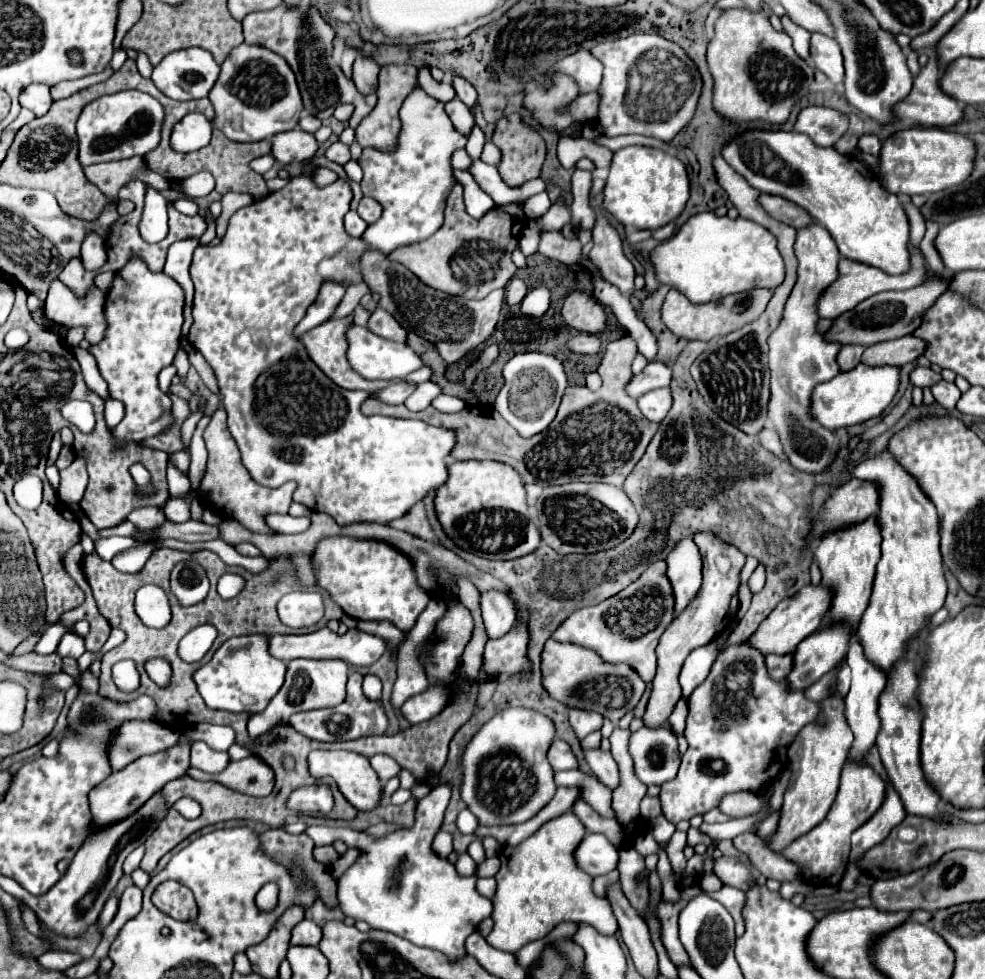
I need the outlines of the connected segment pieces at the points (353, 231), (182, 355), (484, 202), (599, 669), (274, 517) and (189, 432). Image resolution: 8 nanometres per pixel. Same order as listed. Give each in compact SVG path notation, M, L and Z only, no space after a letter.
M350 210L350 212L346 214L344 226L346 226L346 230L350 232L350 236L354 236L354 238L360 238L360 236L364 234L364 230L368 228L368 224L358 216L356 210Z
M178 348L178 352L176 352L176 356L174 356L174 362L172 362L172 364L176 366L178 376L180 376L180 378L186 378L188 368L190 368L190 362L188 362L188 354L186 354L182 348Z
M454 169L454 178L464 186L464 202L466 212L472 218L482 218L490 208L494 208L494 200L474 182L474 178L466 171Z
M548 640L542 650L542 684L550 698L562 702L566 708L578 708L586 712L598 712L612 724L632 712L644 694L646 684L628 668L628 664L608 664L596 656L596 652L570 644Z
M268 514L265 520L271 529L282 534L305 531L311 523L309 517L292 517L289 514Z
M200 398L200 404L198 404L198 412L193 413L188 420L181 426L182 440L184 442L184 449L189 451L189 444L192 438L193 432L196 429L197 423L204 416L204 408L206 408L206 398Z

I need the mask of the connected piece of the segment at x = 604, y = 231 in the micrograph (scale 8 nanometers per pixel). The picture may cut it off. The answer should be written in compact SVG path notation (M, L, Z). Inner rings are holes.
M590 198L590 208L596 214L596 224L592 230L594 248L588 256L592 256L592 262L602 270L602 276L610 284L618 286L624 296L628 296L634 290L634 266L624 256L622 238L618 230L610 224L608 214L600 204L602 198Z

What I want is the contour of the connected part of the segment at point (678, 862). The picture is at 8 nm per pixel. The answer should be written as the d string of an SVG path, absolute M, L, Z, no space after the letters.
M676 830L670 844L668 844L668 848L666 848L666 854L668 854L670 864L672 864L674 874L682 874L684 868L686 868L686 858L682 854L684 846L686 846L686 832Z

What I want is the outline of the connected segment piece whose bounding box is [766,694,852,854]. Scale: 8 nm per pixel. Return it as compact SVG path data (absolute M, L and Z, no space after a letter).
M832 694L828 700L822 702L820 710L822 724L808 724L794 740L794 744L788 750L790 756L790 768L792 778L790 786L784 794L784 804L780 810L780 820L776 832L770 836L768 850L780 854L788 844L792 844L796 838L810 832L816 824L824 820L828 814L836 792L838 792L838 780L842 766L848 756L848 748L852 744L852 732L844 720L844 700L836 694Z

